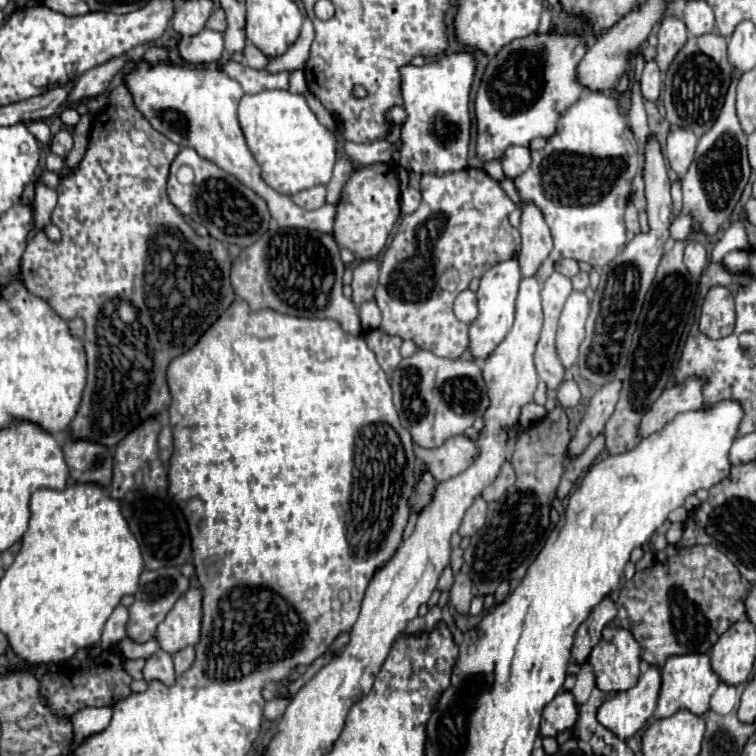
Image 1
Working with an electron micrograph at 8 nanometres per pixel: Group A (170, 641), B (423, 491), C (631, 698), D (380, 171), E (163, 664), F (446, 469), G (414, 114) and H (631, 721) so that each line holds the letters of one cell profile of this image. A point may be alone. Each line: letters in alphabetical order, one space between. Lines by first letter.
A
B
C H
D
E
F
G

